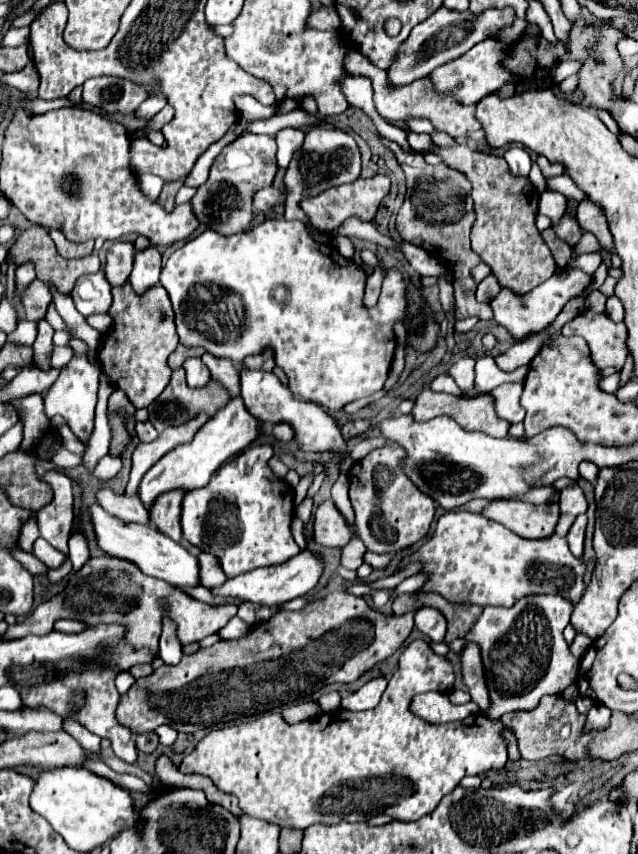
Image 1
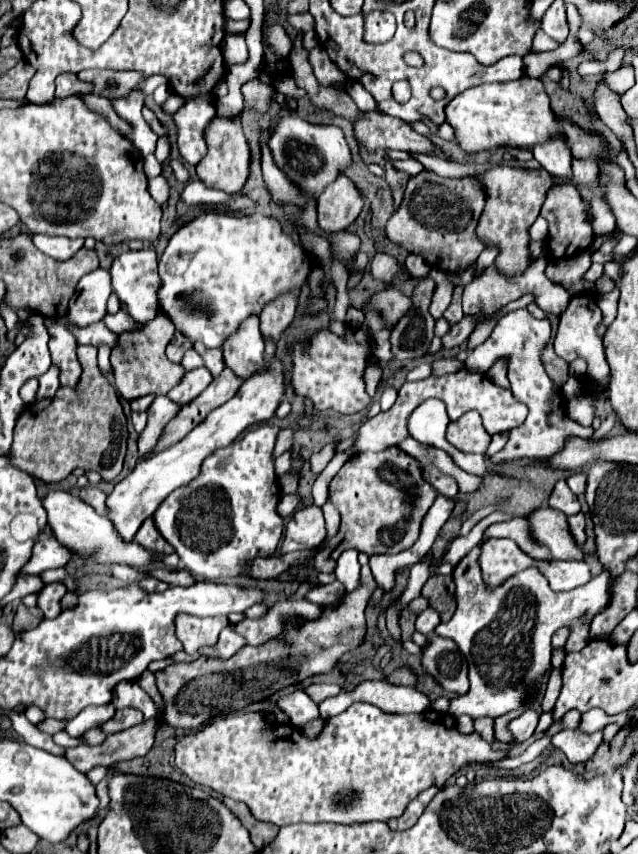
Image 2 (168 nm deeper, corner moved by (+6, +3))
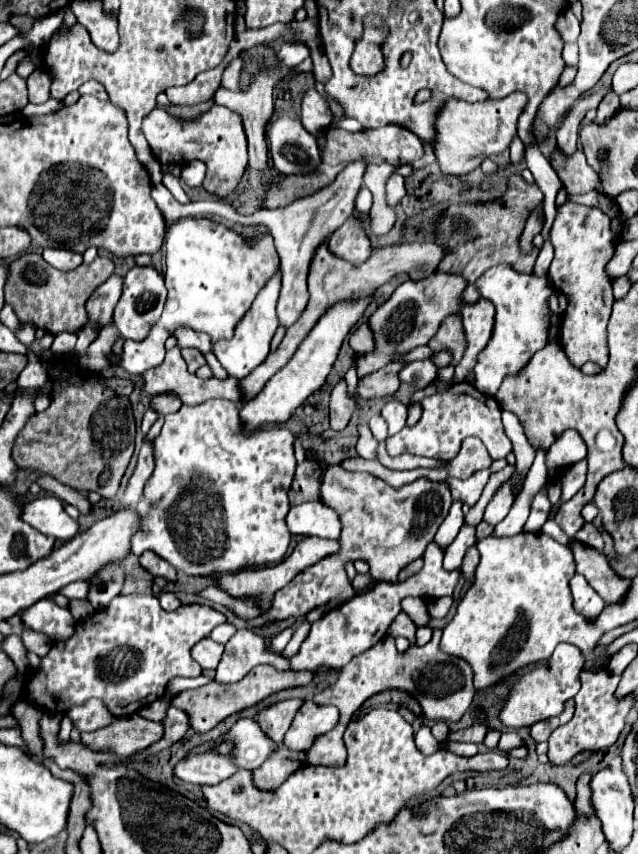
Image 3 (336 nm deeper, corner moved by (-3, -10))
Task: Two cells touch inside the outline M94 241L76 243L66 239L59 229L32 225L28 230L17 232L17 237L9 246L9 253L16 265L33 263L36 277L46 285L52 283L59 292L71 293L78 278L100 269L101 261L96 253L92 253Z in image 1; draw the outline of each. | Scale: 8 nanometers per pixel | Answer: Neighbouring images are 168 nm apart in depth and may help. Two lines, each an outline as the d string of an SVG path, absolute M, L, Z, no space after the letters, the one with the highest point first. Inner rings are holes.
M32 225L28 230L17 232L17 237L9 246L9 253L16 265L33 263L36 277L46 285L51 283L58 288L59 292L71 293L76 280L81 276L98 271L101 261L96 253L78 259L67 259L60 256L49 234L49 229L43 226Z
M50 228L49 234L60 256L63 256L63 258L78 259L93 254L95 240L76 243L66 239L61 230L56 228Z

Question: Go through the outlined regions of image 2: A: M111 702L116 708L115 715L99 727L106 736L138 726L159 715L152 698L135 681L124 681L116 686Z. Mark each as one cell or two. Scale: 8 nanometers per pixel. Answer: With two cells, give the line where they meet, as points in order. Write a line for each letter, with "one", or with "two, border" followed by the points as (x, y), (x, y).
A: two, border (116, 710), (127, 706), (135, 707), (145, 719)

